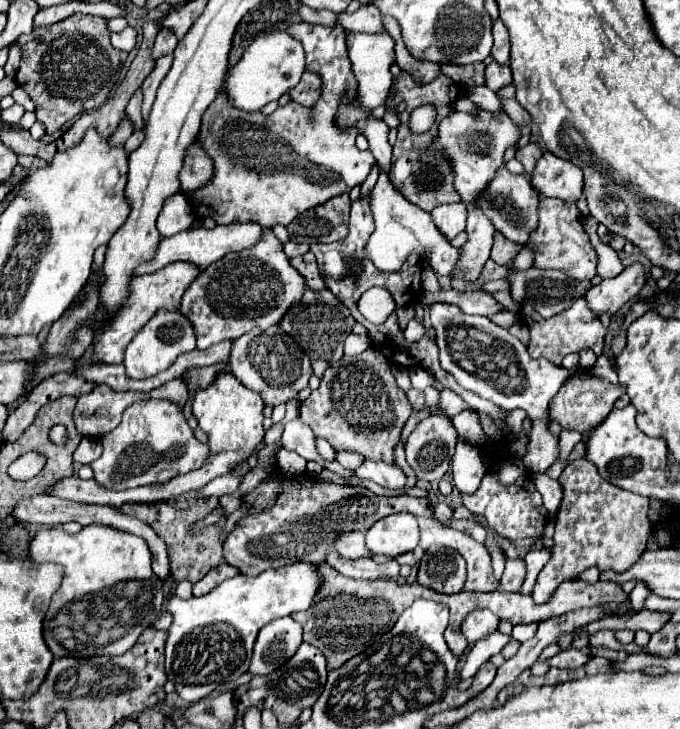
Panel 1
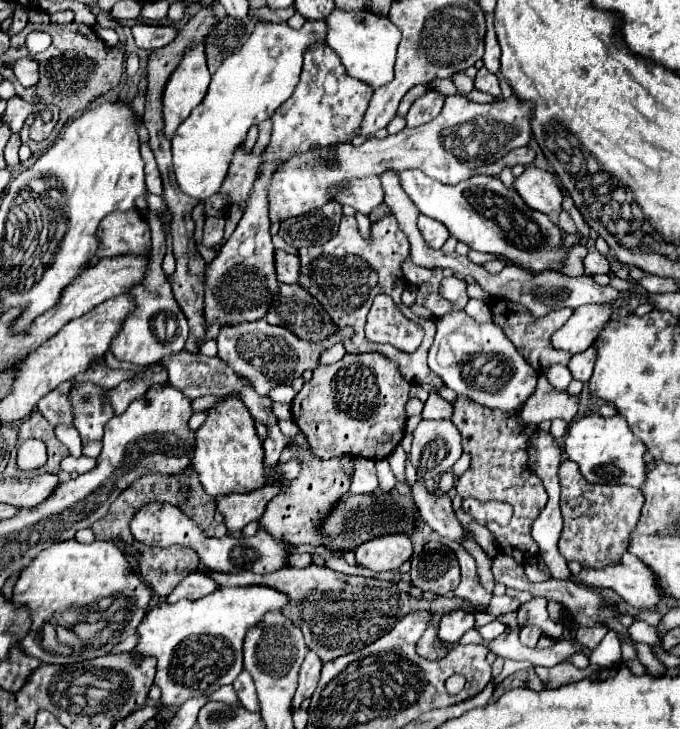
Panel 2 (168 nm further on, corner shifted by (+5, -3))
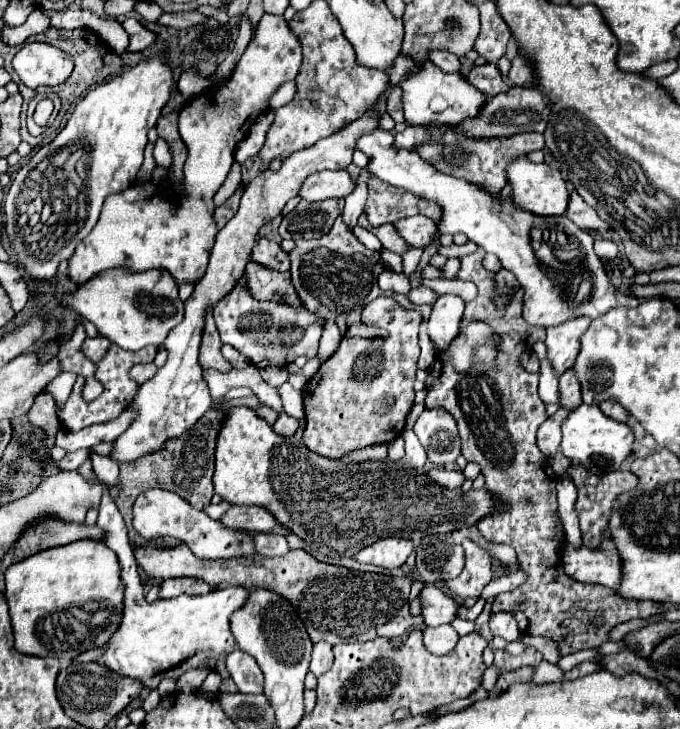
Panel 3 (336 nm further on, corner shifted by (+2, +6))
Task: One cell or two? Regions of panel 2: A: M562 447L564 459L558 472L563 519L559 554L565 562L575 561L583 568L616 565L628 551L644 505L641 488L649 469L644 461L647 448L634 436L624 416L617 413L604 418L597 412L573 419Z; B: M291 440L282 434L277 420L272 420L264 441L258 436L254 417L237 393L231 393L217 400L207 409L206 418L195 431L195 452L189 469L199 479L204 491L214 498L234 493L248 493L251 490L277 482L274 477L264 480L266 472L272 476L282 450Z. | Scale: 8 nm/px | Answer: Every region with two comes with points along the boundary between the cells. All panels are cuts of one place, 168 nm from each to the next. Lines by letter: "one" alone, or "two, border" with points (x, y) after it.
A: two, border (564, 458), (571, 459), (587, 481), (592, 483), (632, 485), (640, 489)
B: two, border (263, 441), (262, 463), (266, 467), (272, 467)

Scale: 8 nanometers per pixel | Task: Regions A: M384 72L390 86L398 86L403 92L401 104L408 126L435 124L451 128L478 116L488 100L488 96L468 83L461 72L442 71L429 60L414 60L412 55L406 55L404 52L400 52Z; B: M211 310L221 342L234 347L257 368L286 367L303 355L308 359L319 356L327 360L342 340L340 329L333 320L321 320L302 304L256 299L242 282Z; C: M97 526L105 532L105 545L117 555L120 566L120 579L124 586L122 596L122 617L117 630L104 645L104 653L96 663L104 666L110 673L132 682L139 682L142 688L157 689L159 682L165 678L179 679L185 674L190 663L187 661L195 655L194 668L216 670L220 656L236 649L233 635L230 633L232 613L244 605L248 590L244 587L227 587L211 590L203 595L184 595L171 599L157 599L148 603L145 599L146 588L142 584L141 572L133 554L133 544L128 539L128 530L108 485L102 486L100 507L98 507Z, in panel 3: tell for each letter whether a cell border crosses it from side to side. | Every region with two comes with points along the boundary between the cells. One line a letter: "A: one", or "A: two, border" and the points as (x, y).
A: one
B: two, border (325, 321), (317, 346), (318, 355)
C: one

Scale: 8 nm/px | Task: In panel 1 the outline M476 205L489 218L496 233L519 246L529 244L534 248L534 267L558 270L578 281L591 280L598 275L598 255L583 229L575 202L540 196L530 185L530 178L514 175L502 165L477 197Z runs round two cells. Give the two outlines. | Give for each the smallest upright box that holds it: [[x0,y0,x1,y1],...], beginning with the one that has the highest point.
[[476,165,540,246],[528,196,598,280]]

